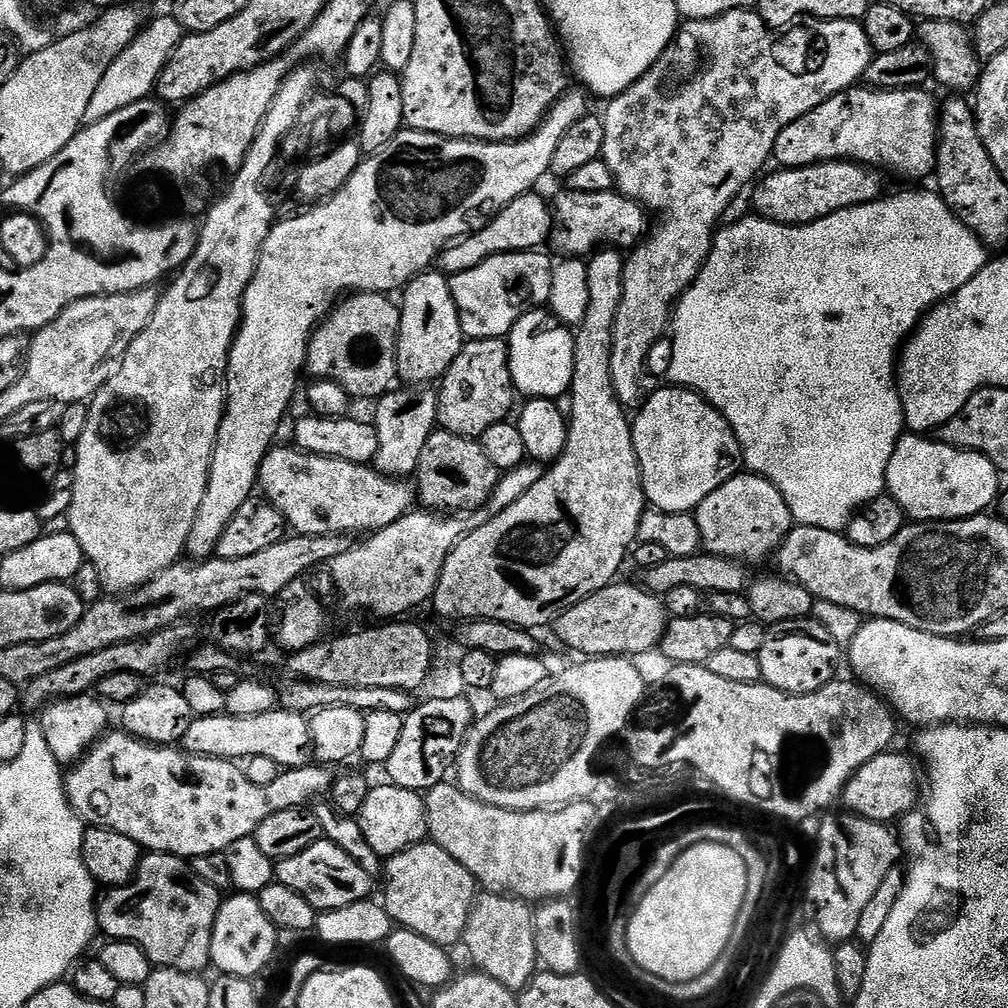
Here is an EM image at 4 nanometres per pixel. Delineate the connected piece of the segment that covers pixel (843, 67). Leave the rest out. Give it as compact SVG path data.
M739 8L733 12L727 12L714 18L705 20L689 20L681 23L676 36L669 46L661 55L659 60L650 71L638 78L634 86L627 88L621 96L611 97L607 101L608 109L602 112L604 129L606 130L606 142L604 143L604 154L602 159L606 166L610 166L610 172L616 179L616 188L621 196L627 196L630 200L637 200L648 209L649 213L660 215L661 224L651 229L650 235L641 240L635 248L627 253L624 262L624 293L622 294L622 306L618 306L616 315L616 325L614 326L614 346L612 347L612 377L614 378L614 390L616 396L620 399L625 409L638 410L648 401L651 393L655 392L658 387L658 381L654 377L648 376L648 355L652 352L652 347L656 344L656 339L660 335L667 333L670 328L670 321L674 311L674 305L680 298L680 294L685 292L698 278L702 266L712 249L712 240L718 231L718 225L725 219L724 211L732 204L732 199L743 190L747 189L765 171L764 163L773 159L772 151L774 142L778 142L778 134L790 126L790 122L798 122L802 114L822 106L834 94L845 92L848 88L853 87L857 82L865 79L868 67L873 58L870 38L866 36L866 30L863 23L858 20L812 20L812 28L804 29L797 27L795 29L797 40L796 44L804 48L800 56L792 56L788 48L780 45L777 33L766 22L762 22L759 11Z

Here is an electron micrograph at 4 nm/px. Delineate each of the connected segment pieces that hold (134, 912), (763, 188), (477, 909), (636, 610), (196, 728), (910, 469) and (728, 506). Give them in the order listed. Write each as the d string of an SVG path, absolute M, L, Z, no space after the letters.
M148 852L141 855L140 869L136 872L136 876L130 883L125 884L122 888L108 888L107 891L99 897L96 906L96 923L101 933L105 932L108 940L129 940L135 944L139 944L140 949L146 954L146 958L150 958L150 962L158 968L173 968L174 970L182 970L183 972L203 973L209 967L212 959L212 930L214 922L218 916L218 910L222 903L221 889L210 886L210 882L202 882L202 878L198 878L198 874L194 874L191 863L185 857L171 856L165 852Z
M825 160L801 168L775 171L769 171L751 189L752 204L756 207L753 208L755 215L777 220L780 224L818 222L818 218L838 214L838 210L846 210L850 206L869 204L885 195L885 173L875 166L858 164L855 160Z
M484 894L472 905L468 924L464 927L462 944L468 947L468 956L476 963L473 965L517 994L527 988L538 971L533 915L534 908L529 901L511 894Z
M613 582L607 588L586 597L568 608L554 621L554 635L566 649L573 648L584 658L623 656L631 658L644 651L659 649L660 639L668 629L670 619L663 599L655 592L636 584Z
M279 706L266 714L246 714L232 716L219 712L213 716L198 716L192 719L179 747L190 754L202 754L210 758L222 758L233 762L243 762L249 757L270 758L286 768L305 768L313 759L312 735L308 725L309 717L299 712L287 712Z
M905 434L900 437L900 441L896 443L896 449L894 450L894 454L890 454L890 466L886 466L887 495L892 496L894 498L894 502L898 502L898 506L902 506L902 510L904 511L905 517L907 517L907 519L912 522L935 522L937 520L965 520L967 516L978 516L978 515L987 513L989 509L991 509L988 507L990 507L991 504L993 507L993 505L997 503L998 497L1002 491L1002 485L1000 485L1000 480L1002 480L1002 476L1001 476L1001 473L997 472L996 467L994 466L994 462L990 462L990 458L986 458L985 456L983 456L982 454L978 454L977 452L965 452L963 448L955 448L953 444L943 443L939 439L936 439L937 441L928 440L928 439L932 439L932 438L925 438L923 435L920 435L920 434Z
M747 470L718 486L695 508L694 515L703 551L741 562L771 557L794 527L786 498L766 478Z

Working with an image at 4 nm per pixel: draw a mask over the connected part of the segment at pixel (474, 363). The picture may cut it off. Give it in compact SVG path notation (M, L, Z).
M507 339L468 340L439 381L436 418L443 431L475 440L486 434L490 426L509 419L517 404L518 393L512 384Z

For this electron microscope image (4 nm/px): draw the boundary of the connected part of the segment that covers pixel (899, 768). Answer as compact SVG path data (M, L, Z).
M896 751L879 752L874 758L870 758L870 762L866 762L866 766L862 766L848 779L842 804L848 807L845 809L849 813L879 824L888 824L893 822L892 820L899 821L917 807L922 796L921 769L911 755L910 757L903 756L902 753Z

